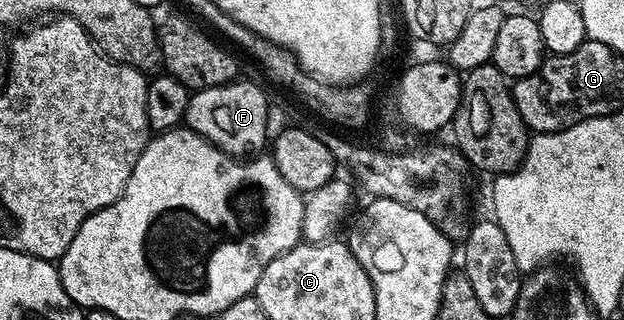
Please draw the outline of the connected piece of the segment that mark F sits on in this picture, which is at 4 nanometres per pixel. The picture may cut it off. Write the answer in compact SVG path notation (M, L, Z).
M234 80L226 86L196 91L189 99L183 122L200 138L207 139L212 146L218 146L225 155L245 160L250 156L260 155L264 146L266 149L265 133L271 130L271 99L255 83L241 81Z

